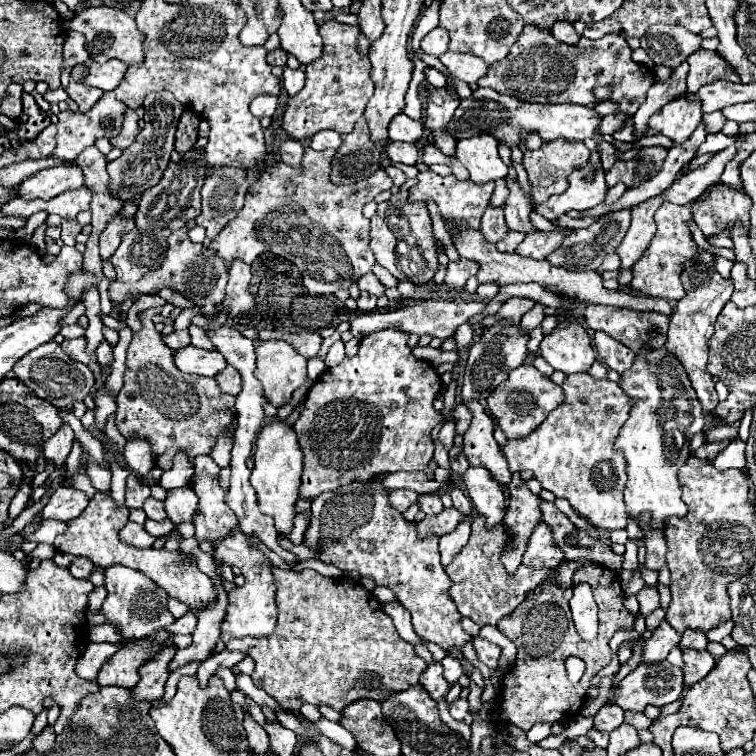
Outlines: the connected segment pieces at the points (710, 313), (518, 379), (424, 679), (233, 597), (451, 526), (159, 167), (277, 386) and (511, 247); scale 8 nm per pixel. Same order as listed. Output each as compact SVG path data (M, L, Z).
M697 246L699 256L695 260L687 260L685 270L681 272L683 280L683 288L685 288L685 296L677 302L671 322L669 322L669 340L667 340L667 350L673 350L673 354L677 354L679 362L685 366L689 380L697 392L697 398L703 406L703 434L707 434L711 428L719 426L719 418L715 416L715 408L719 404L717 400L717 392L715 392L715 382L711 380L711 374L707 370L707 340L713 334L713 324L721 312L721 308L725 306L725 302L731 298L733 292L733 280L731 278L723 278L717 270L715 270L715 254L709 252L707 248Z
M523 364L509 372L509 378L489 394L487 402L489 412L497 418L497 424L505 432L507 440L515 440L529 436L549 416L551 410L565 402L565 394L561 386L551 382L551 378L543 376L531 364Z
M433 662L425 668L425 672L419 678L421 686L425 686L425 690L439 702L441 698L445 698L447 690L449 690L449 682L443 678L443 666L441 662Z
M231 534L217 542L215 546L215 562L229 566L237 566L245 578L241 588L233 588L229 592L229 610L227 618L221 624L221 640L229 642L231 636L269 636L277 624L277 608L275 608L275 578L271 560L255 546L247 546L247 538L243 534Z
M455 508L443 510L437 516L425 516L419 524L417 524L417 536L419 538L427 538L427 536L443 536L449 534L457 528L457 524L461 522L463 514Z
M151 92L145 96L145 128L137 134L135 142L123 150L123 154L107 164L107 172L111 176L111 194L121 198L121 200L129 200L141 194L141 190L147 190L149 186L155 186L161 180L161 174L165 172L165 166L169 164L169 156L173 152L173 144L175 144L175 130L177 130L177 122L179 116L183 114L185 106L175 100L175 96L171 92Z
M283 340L261 342L257 346L255 378L261 382L265 398L279 408L307 380L307 360Z
M509 230L509 232L505 234L505 238L501 238L495 246L497 246L497 250L501 250L501 252L515 252L515 248L523 242L523 238L525 238L523 232Z

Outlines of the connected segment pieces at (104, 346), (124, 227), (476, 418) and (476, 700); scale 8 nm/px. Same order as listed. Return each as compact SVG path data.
M106 340L99 344L96 354L98 363L101 365L110 365L113 361L113 348Z
M113 216L113 220L105 226L105 230L101 232L99 238L99 251L103 263L103 273L107 278L116 278L116 273L112 264L109 264L111 254L117 250L121 236L125 232L129 232L131 228L135 228L135 220L133 218L123 218L123 216Z
M467 400L465 406L473 414L471 426L465 432L463 440L463 452L471 466L485 466L493 478L501 484L511 482L509 468L505 466L505 458L501 458L499 444L493 438L493 422L485 414L485 408L477 400Z
M473 680L469 682L469 690L471 690L471 692L469 692L469 698L467 698L467 700L469 700L469 710L475 712L475 714L479 714L479 712L481 712L481 692L483 692L483 690L481 690Z

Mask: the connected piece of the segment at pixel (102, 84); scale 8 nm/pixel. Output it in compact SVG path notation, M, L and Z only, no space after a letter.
M109 60L105 64L93 64L91 68L75 66L71 76L75 78L85 78L85 84L101 88L103 92L111 92L119 86L119 82L125 78L127 72L127 64L123 64L121 60Z

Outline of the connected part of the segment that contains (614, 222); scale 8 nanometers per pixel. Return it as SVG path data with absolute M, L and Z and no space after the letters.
M621 210L621 212L613 212L607 214L603 218L599 218L597 222L593 222L589 228L581 228L581 230L573 230L563 244L549 254L549 262L553 266L561 266L565 270L597 270L599 264L603 262L603 258L611 252L615 252L615 248L621 244L627 228L629 228L629 216L631 210Z

